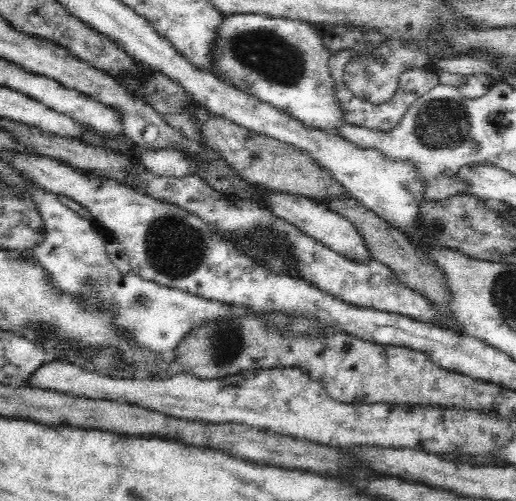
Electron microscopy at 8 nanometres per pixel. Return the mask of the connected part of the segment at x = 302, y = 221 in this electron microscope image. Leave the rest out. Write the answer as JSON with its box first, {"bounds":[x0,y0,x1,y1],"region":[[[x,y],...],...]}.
{"bounds":[247,183,373,261],"region":[[[248,183],[247,190],[251,191],[254,197],[257,198],[257,201],[278,218],[292,223],[297,229],[304,232],[305,235],[312,236],[313,239],[325,244],[325,247],[335,251],[339,256],[344,256],[346,259],[353,261],[373,260],[362,235],[355,229],[353,223],[346,217],[327,209],[325,205],[298,195],[289,195],[285,192],[268,192],[262,187],[255,187]]]}

